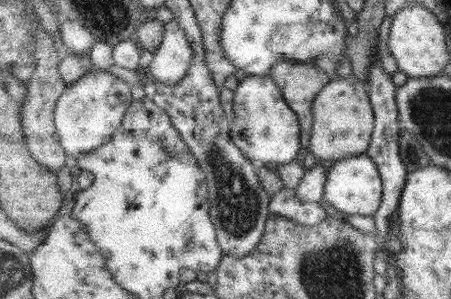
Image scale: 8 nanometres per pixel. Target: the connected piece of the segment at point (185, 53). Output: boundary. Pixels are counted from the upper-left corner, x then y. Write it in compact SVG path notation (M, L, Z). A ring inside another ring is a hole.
M173 18L165 23L163 42L149 64L152 78L173 86L186 77L194 58L195 51L186 31Z

